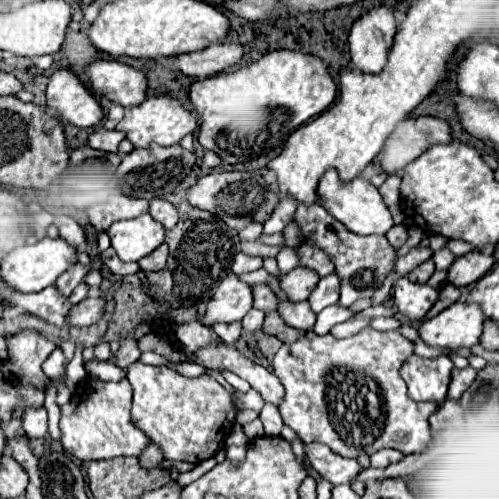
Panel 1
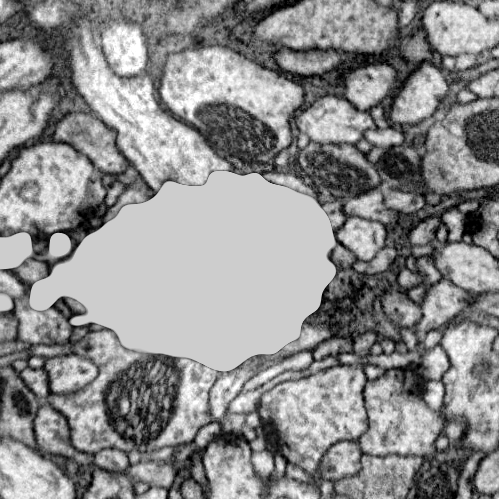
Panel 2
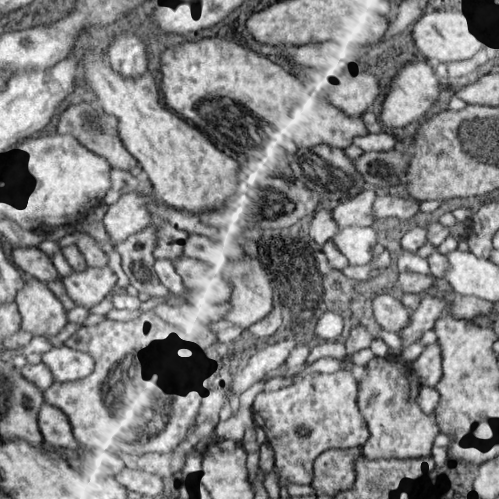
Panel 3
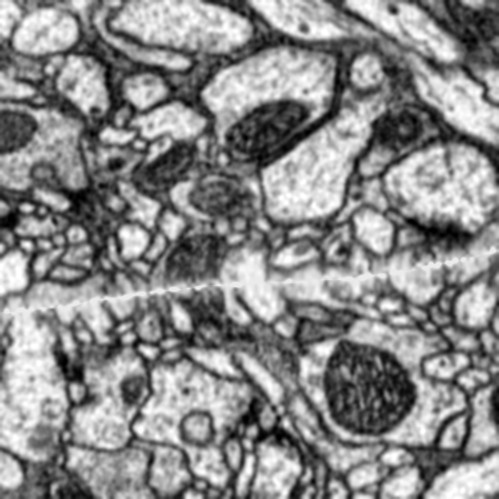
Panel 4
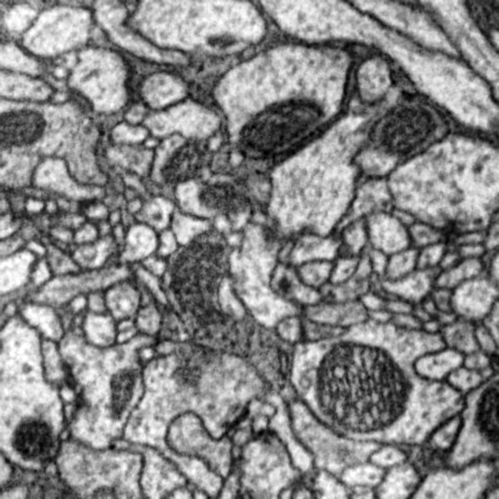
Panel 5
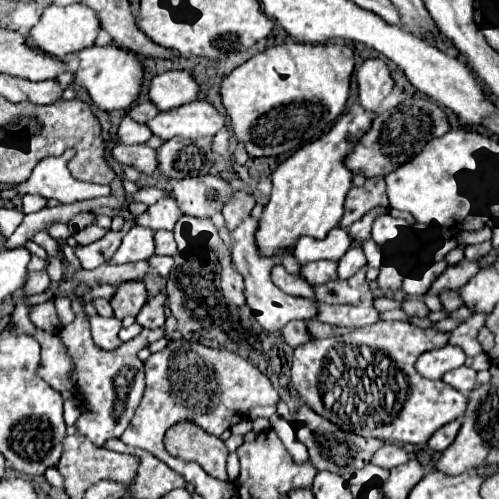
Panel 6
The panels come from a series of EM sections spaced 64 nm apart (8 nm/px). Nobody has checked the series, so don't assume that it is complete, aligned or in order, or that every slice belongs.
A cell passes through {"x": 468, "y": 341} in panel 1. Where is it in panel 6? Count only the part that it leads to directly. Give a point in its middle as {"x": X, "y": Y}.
{"x": 486, "y": 290}

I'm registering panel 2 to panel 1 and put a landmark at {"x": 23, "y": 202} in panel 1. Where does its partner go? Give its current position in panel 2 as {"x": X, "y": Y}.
{"x": 475, "y": 202}

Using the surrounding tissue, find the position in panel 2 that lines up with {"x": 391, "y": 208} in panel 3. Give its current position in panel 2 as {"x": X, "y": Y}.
{"x": 394, "y": 202}

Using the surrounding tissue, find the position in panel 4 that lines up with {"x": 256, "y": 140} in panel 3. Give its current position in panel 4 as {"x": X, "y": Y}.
{"x": 239, "y": 146}

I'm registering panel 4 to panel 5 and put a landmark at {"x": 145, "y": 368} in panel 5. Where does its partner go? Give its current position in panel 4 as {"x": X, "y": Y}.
{"x": 153, "y": 367}

